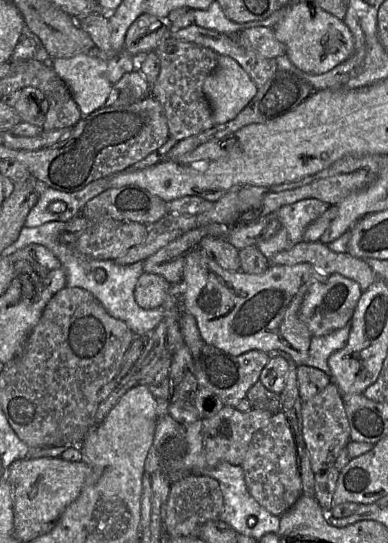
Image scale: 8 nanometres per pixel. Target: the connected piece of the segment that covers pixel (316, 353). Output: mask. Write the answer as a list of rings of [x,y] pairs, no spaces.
[[[348,323],[343,328],[335,330],[328,335],[312,337],[308,358],[303,365],[320,369],[330,375],[328,359],[332,354],[344,348],[349,334],[350,324]]]

